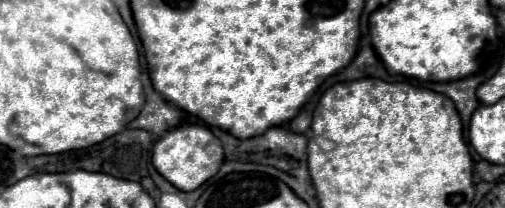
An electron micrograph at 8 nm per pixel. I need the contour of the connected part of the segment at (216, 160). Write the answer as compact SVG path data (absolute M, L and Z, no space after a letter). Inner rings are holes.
M184 124L166 132L154 144L154 150L152 150L154 168L170 184L174 184L178 190L184 190L184 192L192 192L198 186L202 186L208 178L212 178L220 170L222 162L224 162L222 142L210 132L210 128L198 126L198 124Z

